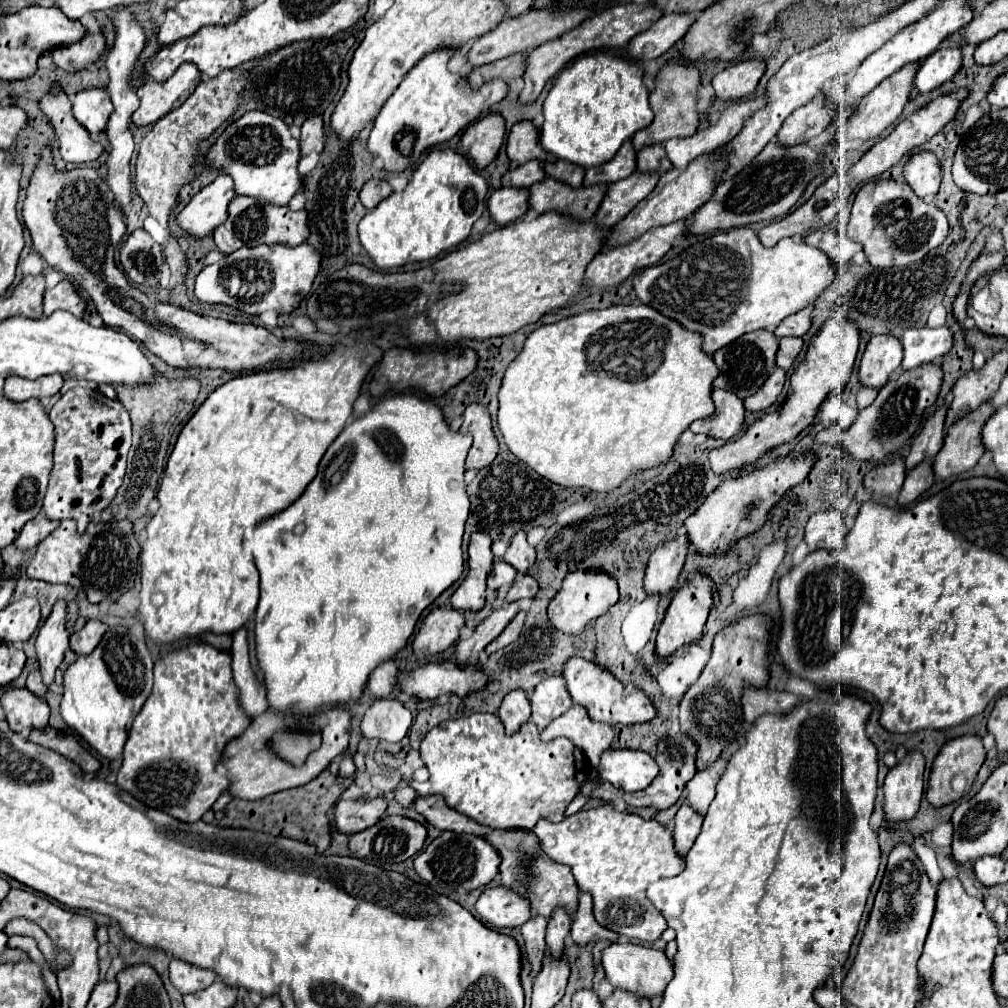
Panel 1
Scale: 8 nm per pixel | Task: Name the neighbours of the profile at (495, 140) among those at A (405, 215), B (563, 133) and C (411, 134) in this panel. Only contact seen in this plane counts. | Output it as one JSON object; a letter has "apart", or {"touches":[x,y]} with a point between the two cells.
{"A":{"touches":[469,161]},"B":"apart","C":{"touches":[473,122]}}

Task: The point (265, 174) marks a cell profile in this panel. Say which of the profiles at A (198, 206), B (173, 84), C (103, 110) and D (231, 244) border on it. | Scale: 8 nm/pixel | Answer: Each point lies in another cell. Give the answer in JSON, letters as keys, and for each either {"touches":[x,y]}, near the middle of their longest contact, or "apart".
{"A":{"touches":[232,181]},"B":"apart","C":"apart","D":{"touches":[261,199]}}

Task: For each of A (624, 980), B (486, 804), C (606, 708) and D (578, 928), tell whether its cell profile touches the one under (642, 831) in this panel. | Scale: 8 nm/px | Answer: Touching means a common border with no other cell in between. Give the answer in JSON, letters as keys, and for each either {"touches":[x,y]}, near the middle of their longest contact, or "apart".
{"A":{"touches":[637,941]},"B":{"touches":[549,820]},"C":"apart","D":{"touches":[596,918]}}

